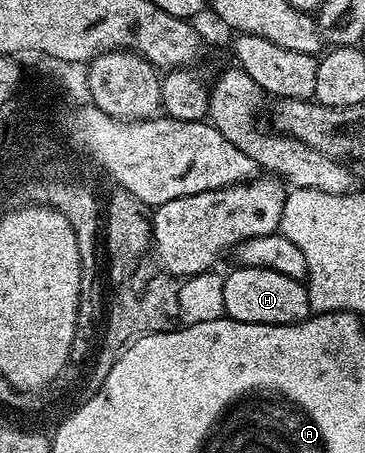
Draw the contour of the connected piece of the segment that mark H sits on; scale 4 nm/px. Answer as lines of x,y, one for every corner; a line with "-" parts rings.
234,268
227,278
221,279
220,300
226,309
225,317
248,324
295,326
297,322
306,321
312,314
309,289
302,282
292,280
292,276
284,276
268,268

